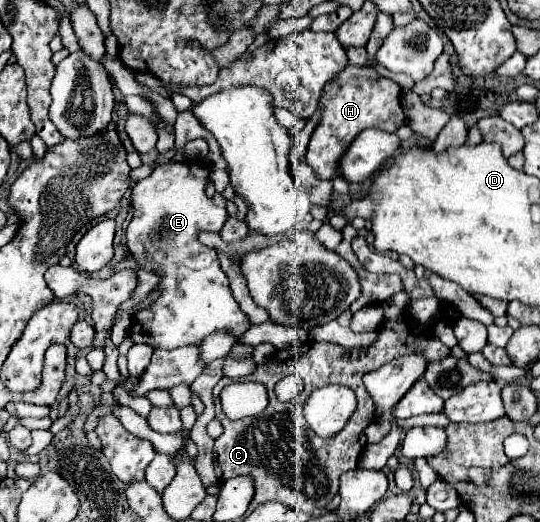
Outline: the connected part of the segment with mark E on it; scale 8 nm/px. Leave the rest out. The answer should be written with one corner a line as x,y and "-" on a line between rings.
188,160
180,164
168,162
156,166
148,178
136,182
136,186
132,188
130,204
134,208
134,216
126,228
126,248
130,256
138,262
138,266
160,276
160,282
156,286
160,296
148,308
138,310
134,314
134,322
130,328
130,338
134,342
146,342
154,348
174,350
178,346
200,346
208,334
218,330
228,330
234,336
242,336
250,328
248,316
240,310
238,302
232,296
230,282
220,270
218,254
198,242
200,232
218,232
224,226
224,220
228,218
226,202
208,198
204,194
208,172
210,168
202,160

